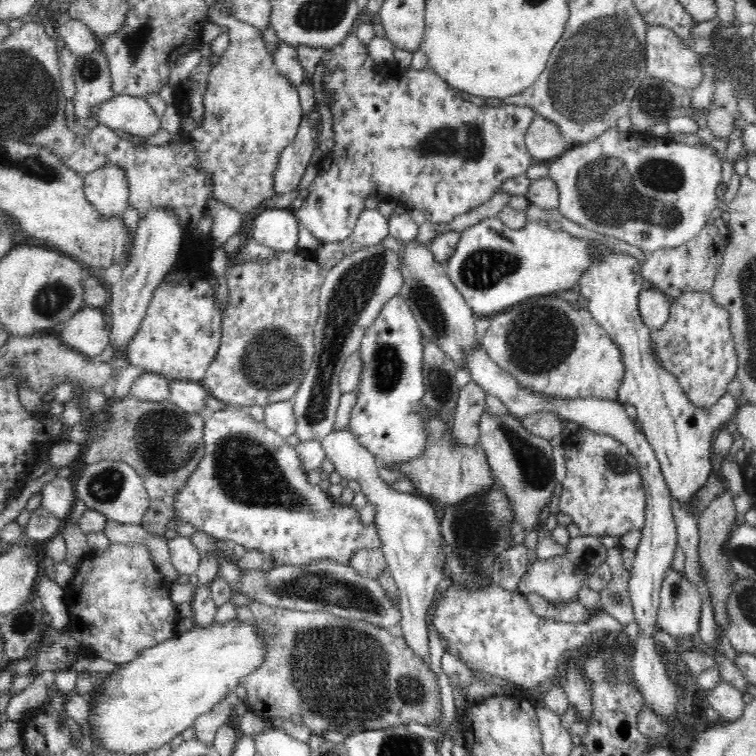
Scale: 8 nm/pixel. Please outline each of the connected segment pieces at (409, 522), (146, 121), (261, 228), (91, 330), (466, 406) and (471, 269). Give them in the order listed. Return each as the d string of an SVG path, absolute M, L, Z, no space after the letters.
M348 429L334 430L327 434L321 441L321 446L325 451L325 456L334 462L335 470L339 472L342 478L356 480L364 492L368 501L376 506L375 525L378 535L380 535L380 549L385 562L388 564L390 575L394 578L394 583L399 591L400 613L402 635L410 649L412 649L422 661L427 662L429 638L426 615L435 600L438 584L444 579L444 565L446 565L445 547L442 544L442 535L440 532L439 509L433 503L430 503L424 496L416 493L404 493L392 489L379 475L376 467L374 455L368 452L366 447L358 441L356 436Z
M115 95L98 108L98 121L112 130L148 138L161 129L161 120L144 98Z
M263 208L248 226L248 236L277 253L286 252L298 247L298 227L293 210Z
M84 306L62 324L59 339L68 347L89 357L98 357L109 344L105 309Z
M473 380L460 388L450 432L454 443L470 446L478 444L485 398L484 389Z
M494 217L461 233L454 254L446 260L445 269L473 313L478 318L490 318L524 299L559 296L570 289L575 290L580 276L592 266L602 248L606 250L600 242L576 238L540 221L528 221L522 230L513 230Z

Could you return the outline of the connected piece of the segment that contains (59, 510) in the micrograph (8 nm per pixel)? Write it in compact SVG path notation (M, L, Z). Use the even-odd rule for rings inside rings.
M54 477L52 481L48 482L43 489L41 490L41 507L46 509L48 512L51 512L56 518L66 518L68 514L76 514L74 510L74 502L77 500L75 495L75 486L68 480L68 477Z

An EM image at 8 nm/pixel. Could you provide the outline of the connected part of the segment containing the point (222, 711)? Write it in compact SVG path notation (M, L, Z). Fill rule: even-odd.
M232 690L228 692L224 700L211 708L211 711L197 717L193 722L194 738L212 745L218 727L227 722L239 700L237 691Z

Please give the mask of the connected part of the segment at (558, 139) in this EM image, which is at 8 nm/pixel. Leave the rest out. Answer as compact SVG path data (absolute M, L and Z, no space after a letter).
M539 115L532 120L525 142L532 158L539 161L554 160L571 148L562 137L558 126Z

